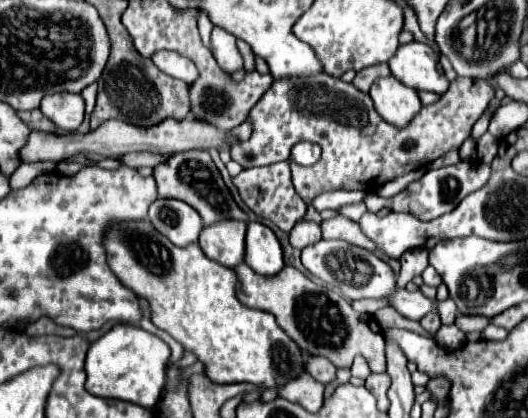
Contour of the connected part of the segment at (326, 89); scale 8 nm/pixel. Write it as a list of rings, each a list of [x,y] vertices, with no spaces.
[[[326,73],[314,75],[312,79],[276,79],[270,91],[250,111],[254,123],[252,137],[236,143],[230,153],[242,167],[272,165],[276,161],[290,161],[292,147],[298,139],[306,139],[322,149],[320,161],[310,167],[290,163],[292,183],[306,205],[316,195],[334,189],[378,191],[384,183],[436,161],[452,147],[460,147],[492,97],[494,89],[488,83],[458,77],[440,101],[422,107],[408,127],[396,129],[380,119],[370,95],[358,91],[352,83],[344,83]]]

